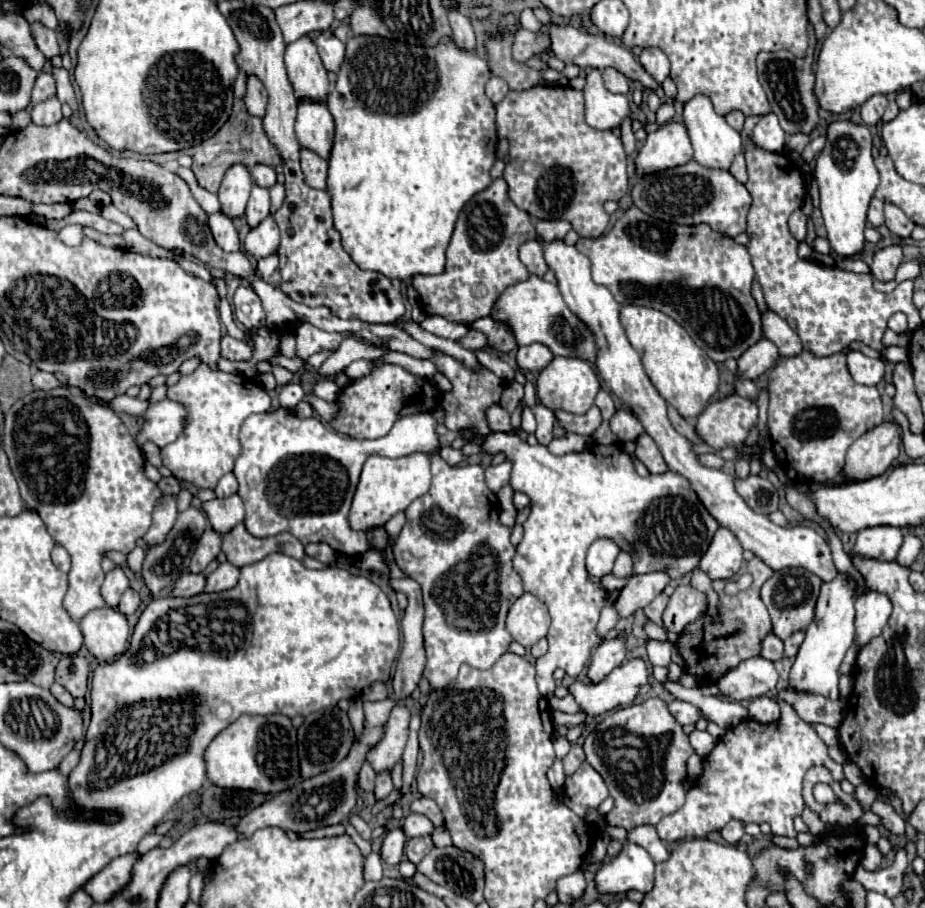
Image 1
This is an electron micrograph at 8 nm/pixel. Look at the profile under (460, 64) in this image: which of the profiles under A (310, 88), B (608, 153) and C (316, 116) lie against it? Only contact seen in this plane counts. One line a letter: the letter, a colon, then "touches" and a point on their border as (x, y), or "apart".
A: touches (328, 93)
B: touches (494, 122)
C: touches (334, 128)

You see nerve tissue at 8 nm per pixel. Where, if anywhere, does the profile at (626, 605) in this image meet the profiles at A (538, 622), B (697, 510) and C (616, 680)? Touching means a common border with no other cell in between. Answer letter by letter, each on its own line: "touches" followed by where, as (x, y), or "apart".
A: apart
B: touches (655, 571)
C: apart

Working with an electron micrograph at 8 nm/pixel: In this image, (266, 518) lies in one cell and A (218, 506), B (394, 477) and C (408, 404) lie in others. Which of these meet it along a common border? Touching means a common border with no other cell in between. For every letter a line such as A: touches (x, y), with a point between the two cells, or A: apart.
A: touches (243, 504)
B: touches (360, 474)
C: touches (378, 436)

